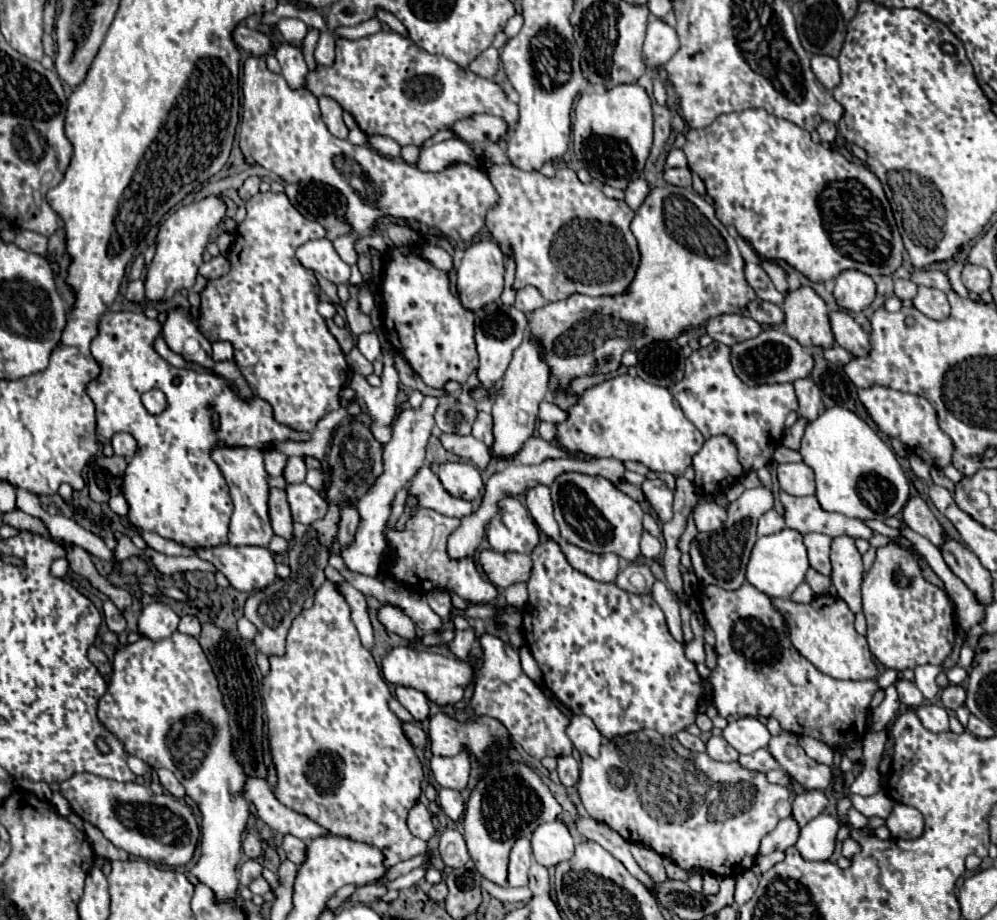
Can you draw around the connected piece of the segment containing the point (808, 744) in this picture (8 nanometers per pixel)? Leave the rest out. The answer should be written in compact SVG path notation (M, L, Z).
M800 736L798 744L804 748L804 752L812 760L816 760L820 764L826 764L826 766L832 766L832 750L826 744L822 744L822 742L818 742L818 740L810 738L810 736Z

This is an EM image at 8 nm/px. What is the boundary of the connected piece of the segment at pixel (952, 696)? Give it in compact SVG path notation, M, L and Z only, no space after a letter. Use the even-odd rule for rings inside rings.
M950 684L950 686L946 686L946 688L942 690L942 704L944 704L946 708L950 708L950 710L956 710L958 706L962 706L964 700L966 700L966 692L964 692L962 686Z

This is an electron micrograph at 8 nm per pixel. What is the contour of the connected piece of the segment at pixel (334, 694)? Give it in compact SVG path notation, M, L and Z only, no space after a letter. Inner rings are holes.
M324 582L322 588L316 592L314 596L314 606L310 610L302 610L294 622L292 622L292 628L288 632L288 638L286 638L286 652L284 656L270 656L270 674L262 678L262 698L264 698L264 706L266 706L266 716L268 716L268 740L270 740L270 752L272 752L272 762L274 762L274 768L276 768L276 776L278 776L278 782L274 786L274 796L288 808L292 808L294 812L298 814L306 814L306 802L316 806L318 808L318 814L314 816L314 822L318 822L322 828L326 828L328 832L332 834L338 834L338 836L346 836L350 840L356 840L356 842L366 842L366 844L372 844L376 848L380 848L380 852L384 854L384 866L386 870L390 870L392 866L396 866L398 862L402 860L410 860L414 856L420 856L420 854L426 854L426 842L416 838L408 826L406 826L406 818L408 818L408 812L410 808L418 802L420 794L422 794L422 780L424 780L424 770L422 770L422 762L416 754L416 748L410 744L410 740L404 736L404 730L402 730L402 722L396 718L396 714L388 708L388 700L392 698L390 690L388 690L388 684L384 682L384 678L380 676L380 668L376 664L376 660L372 658L372 654L360 644L360 638L358 638L358 632L356 632L356 626L350 618L350 608L344 600L344 596L336 590L336 586L332 582ZM316 754L316 776L332 776L332 788L318 788L316 784L310 784L308 782L308 764L310 764L310 758L314 758Z

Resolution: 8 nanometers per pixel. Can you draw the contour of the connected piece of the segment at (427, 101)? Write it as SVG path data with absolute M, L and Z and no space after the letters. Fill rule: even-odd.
M380 30L372 36L360 38L360 40L336 40L336 60L330 68L318 66L318 70L308 72L308 90L314 96L330 96L334 98L346 112L350 112L358 126L368 134L380 134L396 140L400 146L414 144L422 148L422 144L434 136L438 130L448 128L452 122L468 118L472 114L492 114L498 118L504 118L508 124L508 132L504 140L510 138L510 134L516 128L518 120L518 106L508 100L502 86L494 80L476 76L470 70L460 68L456 62L444 58L444 56L432 56L424 52L420 46L412 44L410 38L402 38L400 34L392 30Z

